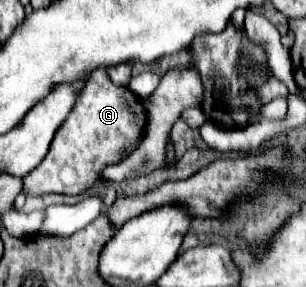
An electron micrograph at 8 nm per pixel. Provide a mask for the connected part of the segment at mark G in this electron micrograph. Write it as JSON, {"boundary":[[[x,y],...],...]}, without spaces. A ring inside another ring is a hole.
{"boundary":[[[95,69],[87,81],[87,87],[81,91],[75,109],[55,133],[47,157],[23,179],[23,191],[29,195],[77,195],[91,189],[99,177],[99,171],[111,163],[117,163],[123,149],[137,145],[137,141],[143,137],[147,123],[143,111],[143,103],[135,93],[131,93],[127,87],[113,85],[105,69]]]}

